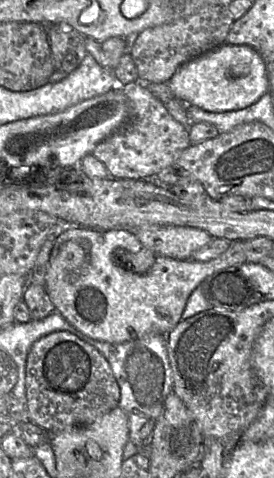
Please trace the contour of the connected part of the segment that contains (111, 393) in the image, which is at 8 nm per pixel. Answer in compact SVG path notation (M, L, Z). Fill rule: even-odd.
M55 331L35 341L26 359L27 421L50 433L89 425L119 406L120 388L110 364L91 344L68 331Z

